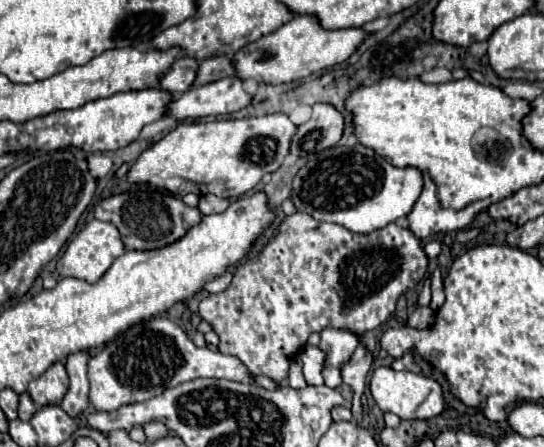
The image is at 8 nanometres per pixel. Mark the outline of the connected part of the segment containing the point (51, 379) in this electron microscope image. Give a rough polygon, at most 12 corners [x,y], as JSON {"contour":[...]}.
{"contour":[[63,362],[27,388],[39,406],[59,404],[69,388]]}

